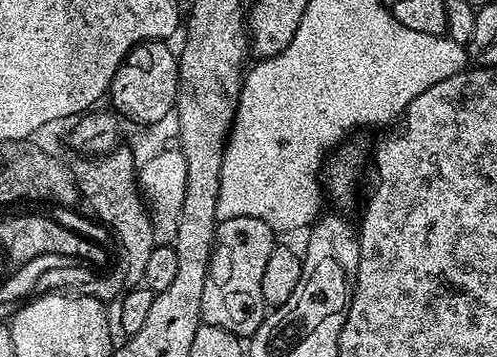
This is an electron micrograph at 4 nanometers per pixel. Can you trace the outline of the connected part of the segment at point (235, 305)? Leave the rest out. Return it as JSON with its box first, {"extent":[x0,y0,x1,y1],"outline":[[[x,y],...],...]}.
{"extent":[201,217,277,337],"outline":[[[233,217],[224,219],[215,228],[215,248],[211,251],[209,269],[205,273],[205,289],[201,289],[201,319],[203,323],[217,325],[240,337],[250,337],[263,324],[265,304],[261,297],[261,273],[265,273],[265,264],[269,253],[277,246],[276,232],[265,221],[257,217]]]}

